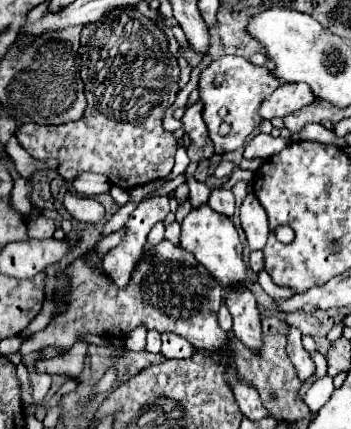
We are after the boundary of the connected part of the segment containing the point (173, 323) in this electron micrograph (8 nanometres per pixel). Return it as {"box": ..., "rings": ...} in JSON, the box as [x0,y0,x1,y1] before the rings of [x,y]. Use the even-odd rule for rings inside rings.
{"box":[20,239,228,355],"rings":[[[162,239],[154,249],[144,253],[134,267],[130,283],[124,287],[124,297],[120,297],[120,291],[122,289],[104,275],[100,257],[89,250],[56,277],[54,295],[56,303],[62,305],[64,311],[56,313],[46,329],[24,339],[20,353],[26,355],[46,345],[70,349],[82,335],[124,339],[128,337],[128,331],[134,331],[136,327],[146,327],[148,331],[156,329],[158,333],[174,331],[176,335],[186,337],[196,349],[208,353],[216,353],[228,343],[228,335],[218,325],[218,309],[222,307],[224,291],[222,285],[208,275],[208,269],[196,263],[196,257],[190,251],[184,251],[168,239]],[[88,261],[92,261],[94,267]]]}

